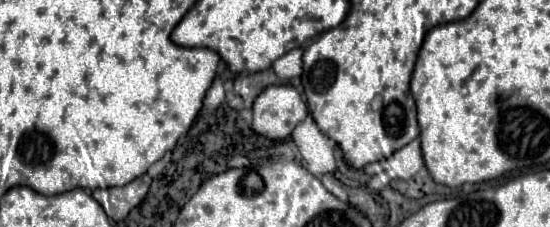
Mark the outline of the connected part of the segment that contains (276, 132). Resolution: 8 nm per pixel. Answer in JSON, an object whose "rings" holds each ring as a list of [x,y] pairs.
{"rings":[[[269,85],[253,103],[253,129],[267,139],[287,139],[307,115],[307,105],[293,85]]]}

